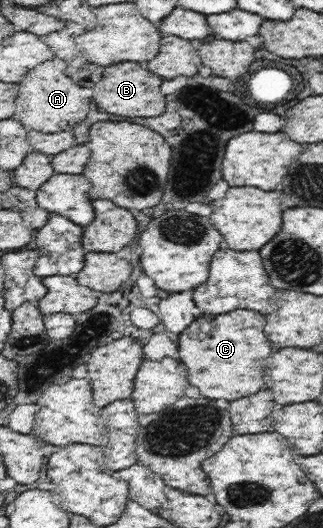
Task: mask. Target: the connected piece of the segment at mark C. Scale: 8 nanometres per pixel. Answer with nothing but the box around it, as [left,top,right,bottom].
[178,310,272,400]

